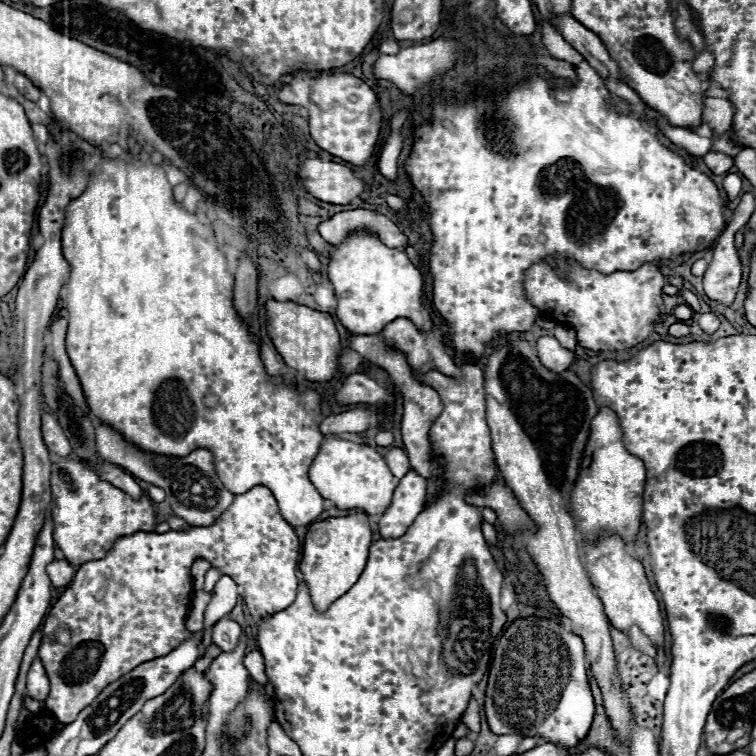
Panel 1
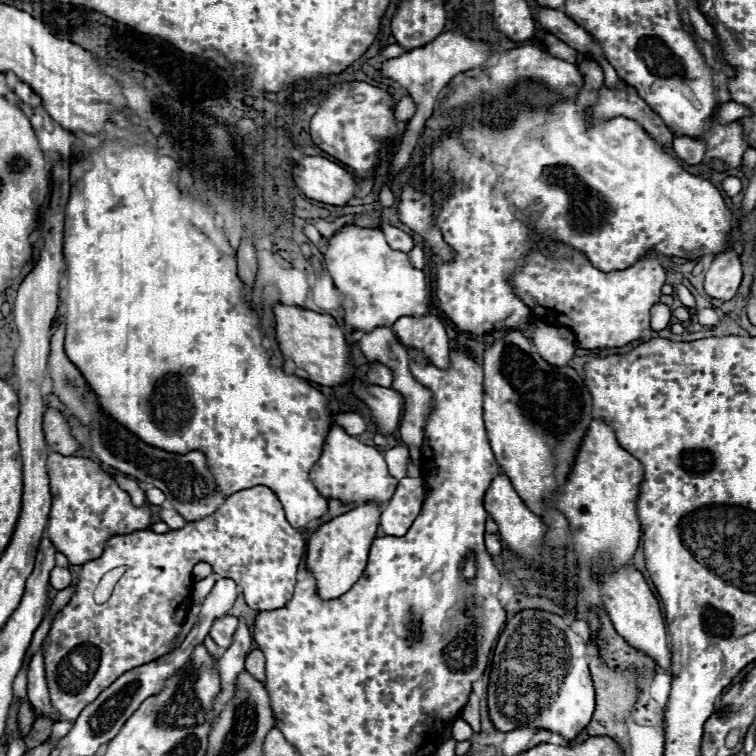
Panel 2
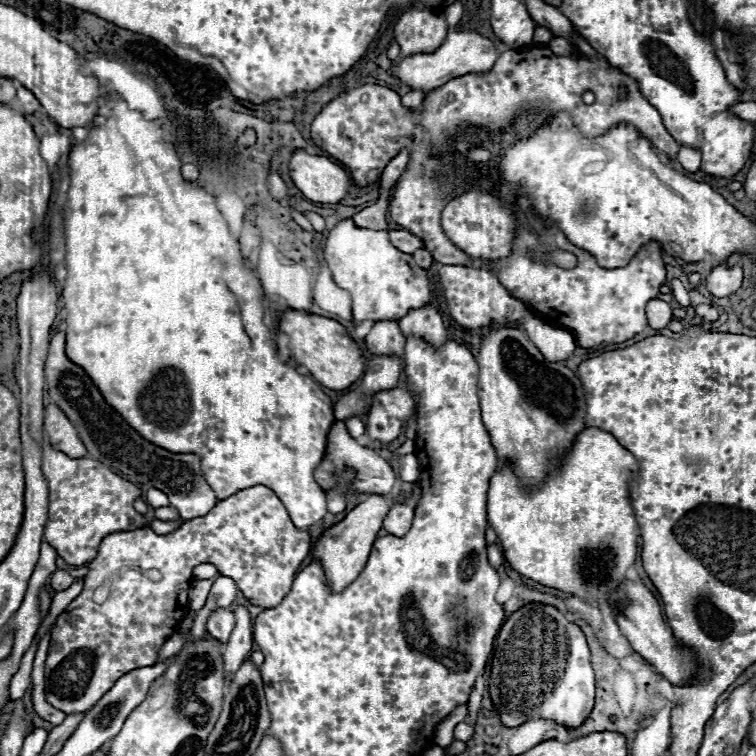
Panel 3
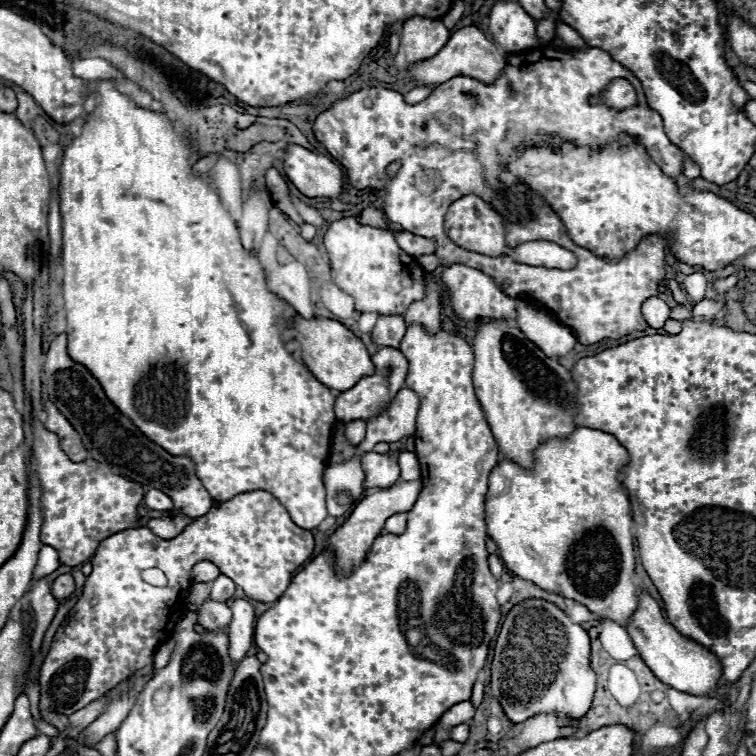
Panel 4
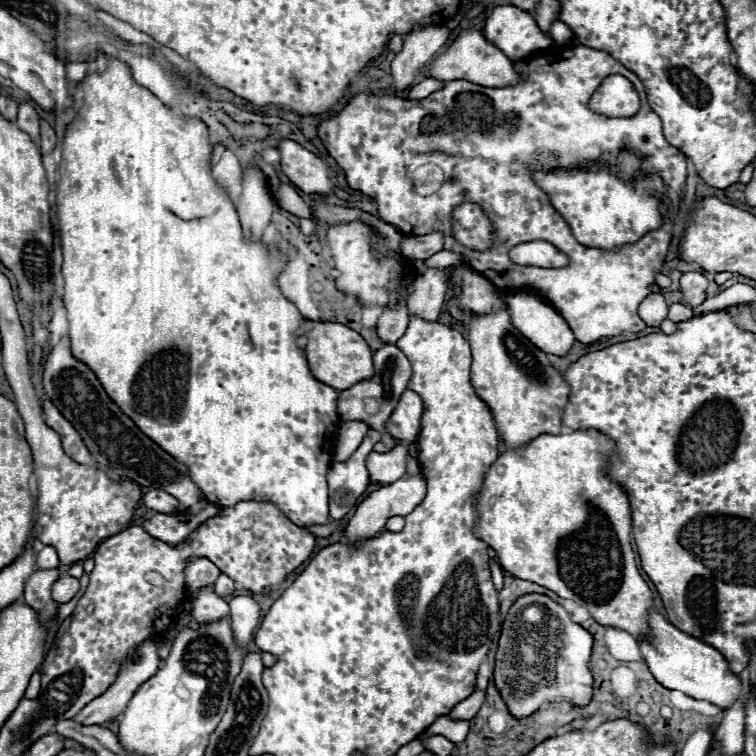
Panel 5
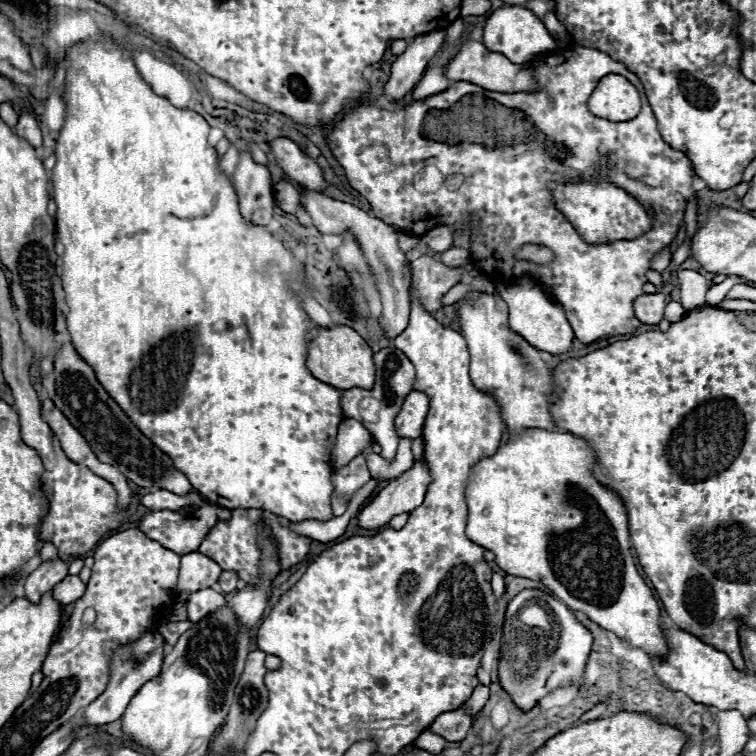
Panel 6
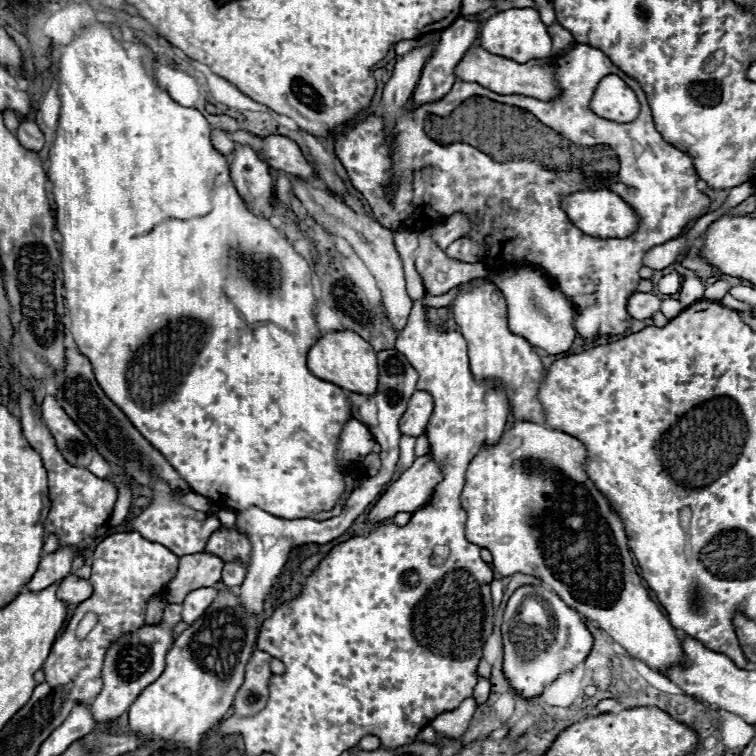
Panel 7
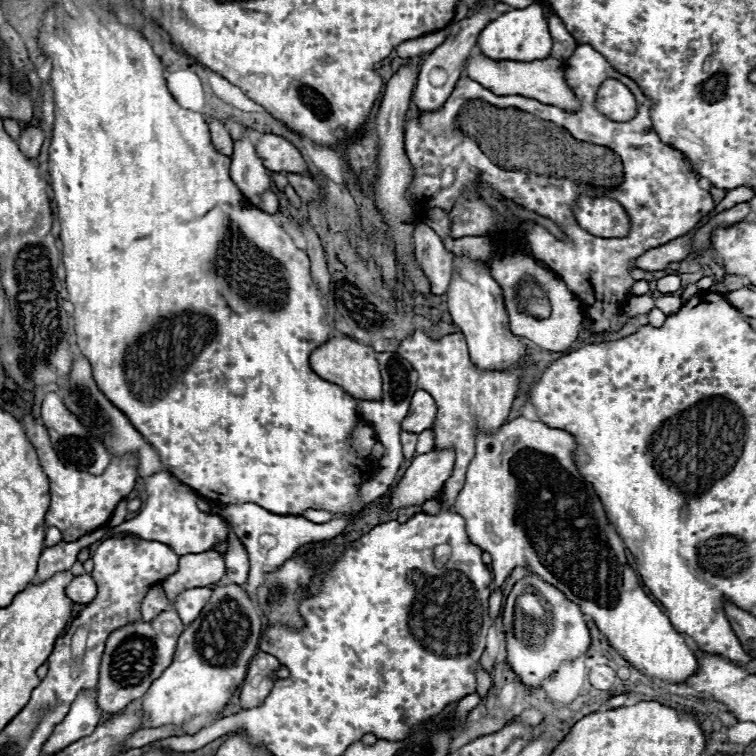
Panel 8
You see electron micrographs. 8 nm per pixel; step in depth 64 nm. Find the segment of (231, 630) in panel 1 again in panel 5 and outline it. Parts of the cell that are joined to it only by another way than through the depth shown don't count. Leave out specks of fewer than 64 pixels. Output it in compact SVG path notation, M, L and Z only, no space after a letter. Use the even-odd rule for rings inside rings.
M200 590L192 602L192 616L196 622L220 620L228 614L230 614L230 608L228 608L226 600L210 590Z

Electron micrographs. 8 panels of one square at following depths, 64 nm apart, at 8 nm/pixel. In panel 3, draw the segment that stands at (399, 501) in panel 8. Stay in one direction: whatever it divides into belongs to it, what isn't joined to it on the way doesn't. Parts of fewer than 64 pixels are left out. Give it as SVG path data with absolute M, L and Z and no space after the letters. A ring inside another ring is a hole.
M370 494L352 512L348 512L348 516L342 522L334 524L332 528L328 528L320 536L320 540L314 546L314 560L318 560L322 564L322 568L326 572L326 580L328 580L332 590L338 592L340 588L346 588L362 572L362 568L364 568L364 564L368 560L368 554L370 554L372 542L376 540L376 536L378 536L378 532L382 528L384 516L390 512L390 508L400 498L402 498L402 494L390 494L390 496Z

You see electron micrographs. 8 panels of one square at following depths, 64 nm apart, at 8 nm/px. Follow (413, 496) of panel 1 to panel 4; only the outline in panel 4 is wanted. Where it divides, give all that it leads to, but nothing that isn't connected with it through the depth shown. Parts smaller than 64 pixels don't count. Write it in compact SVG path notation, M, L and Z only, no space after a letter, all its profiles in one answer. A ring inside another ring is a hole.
M394 514L394 516L390 516L390 518L386 520L384 530L390 532L390 534L402 534L402 532L406 530L406 522L408 522L406 516L408 516L408 514Z

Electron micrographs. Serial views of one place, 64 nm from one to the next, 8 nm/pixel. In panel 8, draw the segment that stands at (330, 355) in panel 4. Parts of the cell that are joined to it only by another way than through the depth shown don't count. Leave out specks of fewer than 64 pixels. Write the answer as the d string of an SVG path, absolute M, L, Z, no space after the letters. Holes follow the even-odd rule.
M330 338L326 344L316 348L316 352L312 352L310 366L320 378L338 384L356 400L382 400L382 376L376 352L368 344L360 344L354 338Z

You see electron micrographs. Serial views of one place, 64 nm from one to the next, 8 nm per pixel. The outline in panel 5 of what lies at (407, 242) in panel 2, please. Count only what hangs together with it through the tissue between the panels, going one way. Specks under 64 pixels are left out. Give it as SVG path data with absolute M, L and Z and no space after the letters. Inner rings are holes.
M430 232L424 236L406 236L402 240L402 252L406 258L430 258L432 254L444 250L444 234L442 232Z

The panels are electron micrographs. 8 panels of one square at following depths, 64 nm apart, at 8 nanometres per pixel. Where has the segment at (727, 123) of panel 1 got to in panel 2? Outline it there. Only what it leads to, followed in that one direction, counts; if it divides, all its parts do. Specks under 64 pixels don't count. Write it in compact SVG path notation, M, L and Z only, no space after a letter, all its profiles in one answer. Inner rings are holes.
M724 102L724 104L720 104L720 108L716 110L716 116L718 116L718 120L720 122L728 122L728 120L740 120L740 118L744 118L744 116L752 116L752 110L750 108L746 108L744 104L736 104L736 102Z

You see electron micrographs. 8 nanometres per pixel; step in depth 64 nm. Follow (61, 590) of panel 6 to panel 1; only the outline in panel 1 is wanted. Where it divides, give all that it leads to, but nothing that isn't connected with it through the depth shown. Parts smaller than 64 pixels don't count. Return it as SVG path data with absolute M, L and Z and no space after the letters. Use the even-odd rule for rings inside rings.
M54 560L52 564L48 564L46 572L48 572L50 580L52 580L52 586L56 586L56 588L68 586L72 576L74 576L74 570L72 570L70 562L66 562L66 560Z

